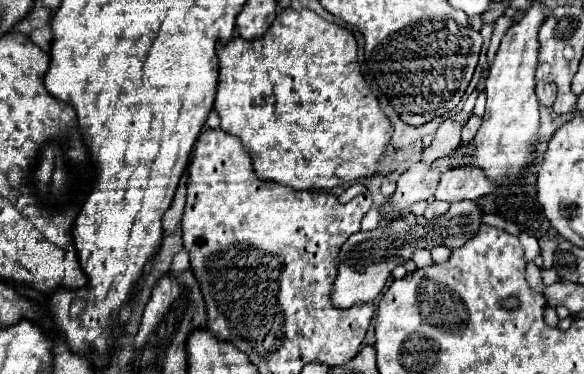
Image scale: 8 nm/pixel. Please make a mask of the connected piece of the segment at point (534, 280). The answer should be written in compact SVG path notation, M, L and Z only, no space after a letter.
M535 262L527 264L527 284L535 290L535 292L543 292L545 284L541 280L541 268Z

